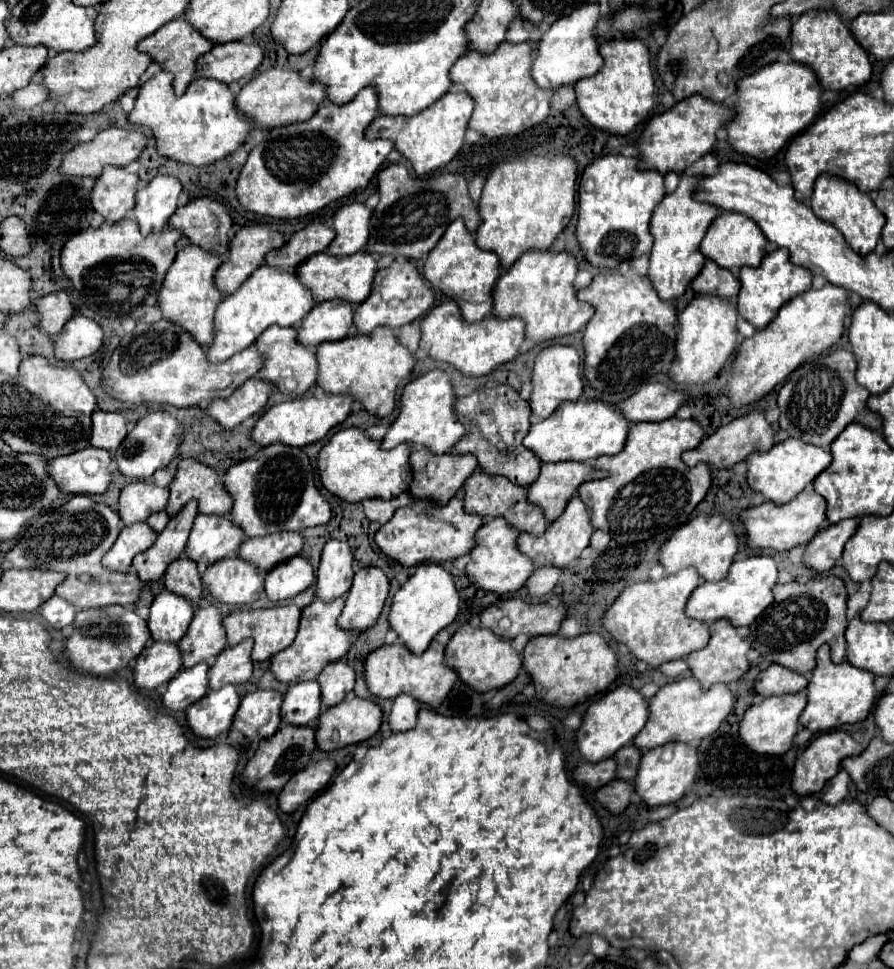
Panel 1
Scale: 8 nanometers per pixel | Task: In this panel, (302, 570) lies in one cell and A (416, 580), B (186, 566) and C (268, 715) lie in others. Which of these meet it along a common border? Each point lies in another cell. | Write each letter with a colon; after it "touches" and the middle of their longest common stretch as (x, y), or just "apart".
A: apart
B: apart
C: apart

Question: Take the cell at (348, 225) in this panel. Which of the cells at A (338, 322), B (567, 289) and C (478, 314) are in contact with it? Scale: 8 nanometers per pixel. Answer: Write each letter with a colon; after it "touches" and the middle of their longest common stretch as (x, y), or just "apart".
A: apart
B: apart
C: apart

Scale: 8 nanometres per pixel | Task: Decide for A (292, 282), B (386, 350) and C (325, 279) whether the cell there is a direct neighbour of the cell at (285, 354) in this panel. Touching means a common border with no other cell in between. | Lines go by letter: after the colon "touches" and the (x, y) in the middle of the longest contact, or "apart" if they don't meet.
A: touches (273, 325)
B: touches (317, 366)
C: apart

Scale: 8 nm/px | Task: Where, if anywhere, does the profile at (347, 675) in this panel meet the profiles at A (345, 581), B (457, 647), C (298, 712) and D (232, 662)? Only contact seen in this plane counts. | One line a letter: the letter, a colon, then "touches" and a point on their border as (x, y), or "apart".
A: apart
B: apart
C: touches (319, 691)
D: apart

